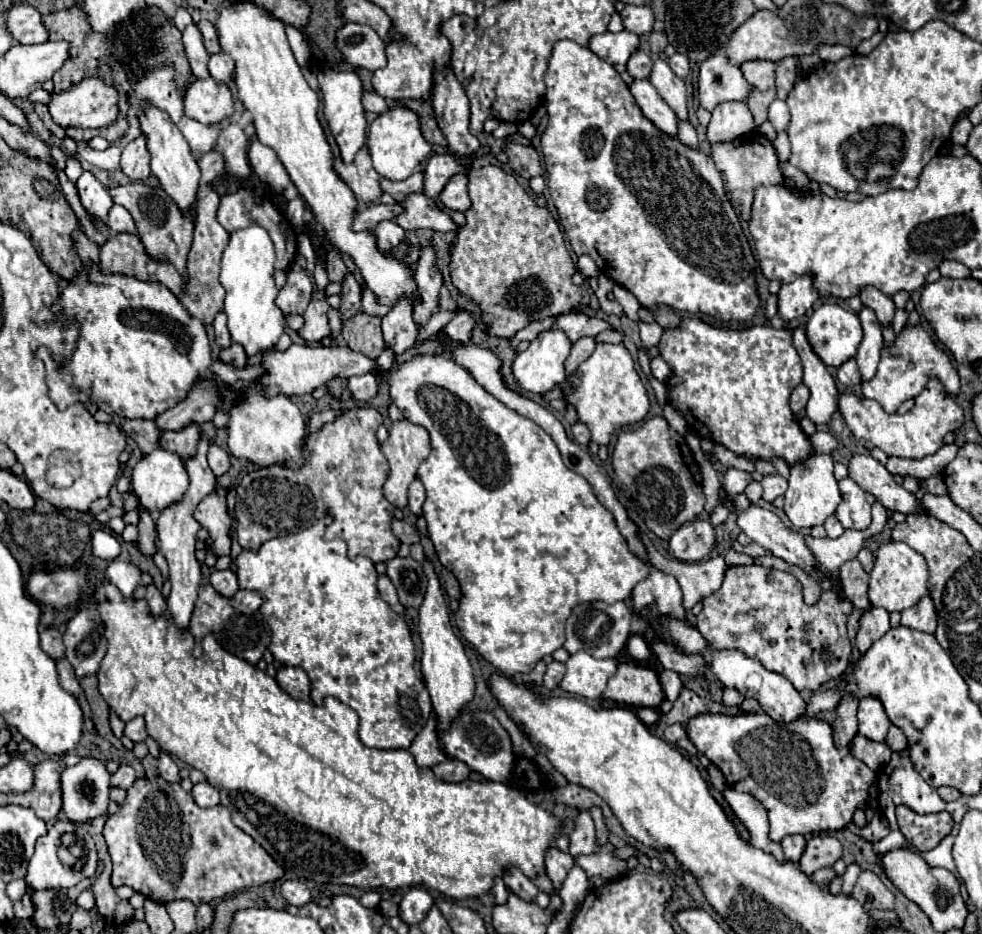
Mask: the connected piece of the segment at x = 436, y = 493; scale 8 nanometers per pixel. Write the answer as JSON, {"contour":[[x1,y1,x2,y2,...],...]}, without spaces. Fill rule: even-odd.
{"contour":[[291,345,285,353,281,351,271,351,263,357,263,367,267,369,267,375,261,377,261,383,265,387,265,393,269,397,283,393,283,395,303,395,303,393,311,393,313,389,325,385,329,379,333,377,351,377,351,375,365,375,365,373,383,373,387,383,389,383,389,395,391,401,399,407,399,411,403,413,405,419,409,419,411,423,423,425,429,435,431,435,431,453,429,457,419,465,417,475,423,481,425,489,427,489,427,499,423,505,423,517,427,519,427,531,429,531,429,539,435,545,437,557,441,561,443,567,447,567,449,571,453,571,453,575,457,577,459,585,461,585,461,605,457,611,457,627,461,631,461,635,477,647,477,651,491,663,495,665,501,673,505,673,507,677,513,677,515,673,529,673,537,661,541,661,545,655,551,655,555,649,559,649,565,643,565,621,569,617,569,611,583,603,583,601,605,601,605,603,615,603,615,601,623,601,631,595,633,587,645,579,649,575,649,567,639,561,635,555,629,553,625,539,621,537,613,515,597,501,597,497,593,495,591,485,587,483,587,479,583,479,581,475,569,471,561,459,561,453,557,449,557,445,553,443,553,439,531,419,519,415,517,411,511,411,509,407,505,407,499,399,495,399,491,393,487,393,473,377,469,371,465,371,463,367,459,367,455,361,447,359,445,355,413,355,409,361,395,365,389,371,377,369,375,359,369,359,363,353,355,353,349,347,323,347,323,345]]}

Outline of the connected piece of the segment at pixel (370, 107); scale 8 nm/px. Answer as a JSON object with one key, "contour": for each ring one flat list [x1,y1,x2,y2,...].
{"contour":[[363,93,363,107,365,107,365,111,383,113,389,109,389,103,387,103,387,99,383,99,377,93]]}

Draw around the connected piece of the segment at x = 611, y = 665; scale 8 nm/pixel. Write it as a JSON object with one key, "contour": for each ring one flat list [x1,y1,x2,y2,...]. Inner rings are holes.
{"contour":[[577,651,575,655,571,655,565,667,567,673,561,681,561,689,587,699,601,697,607,679,617,671,615,659,595,659,585,651]]}

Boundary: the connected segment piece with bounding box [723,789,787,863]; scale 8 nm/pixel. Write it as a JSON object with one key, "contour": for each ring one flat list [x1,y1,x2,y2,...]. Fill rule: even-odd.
{"contour":[[725,789,723,791,725,801,729,803,731,811,735,813,735,817,745,825,745,829,749,831,751,839,749,843,757,849,765,849,765,853,771,853,775,859,779,859,779,863,785,863,785,855,779,843,773,843,767,833,769,833,769,821,767,817,763,817,763,805,749,793,739,793,735,789]]}

